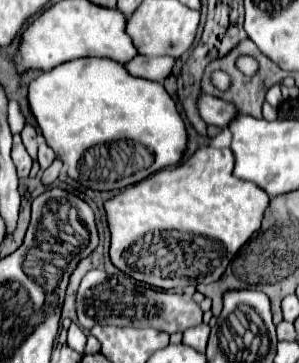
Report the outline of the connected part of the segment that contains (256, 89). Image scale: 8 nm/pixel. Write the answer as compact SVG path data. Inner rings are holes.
M243 39L243 43L239 43L237 47L233 47L233 51L229 51L229 55L225 55L225 57L221 57L221 59L215 59L213 63L209 63L209 67L205 67L205 75L201 77L201 91L203 91L203 93L209 93L209 95L213 95L213 97L219 97L219 99L223 99L223 101L233 103L239 113L247 113L247 115L253 115L253 117L261 119L261 105L263 105L263 99L265 99L265 93L267 93L267 89L269 89L271 85L279 83L279 79L283 79L283 71L281 71L275 63L271 63L271 59L269 59L267 55L263 55L251 39ZM239 55L253 55L253 57L259 61L259 71L257 71L257 75L247 77L247 75L243 75L243 73L235 67L235 59L237 59ZM217 69L221 69L221 71L225 71L225 73L231 75L233 85L231 85L229 91L219 91L219 89L215 89L215 87L211 85L209 77L211 77L211 73L217 71Z

